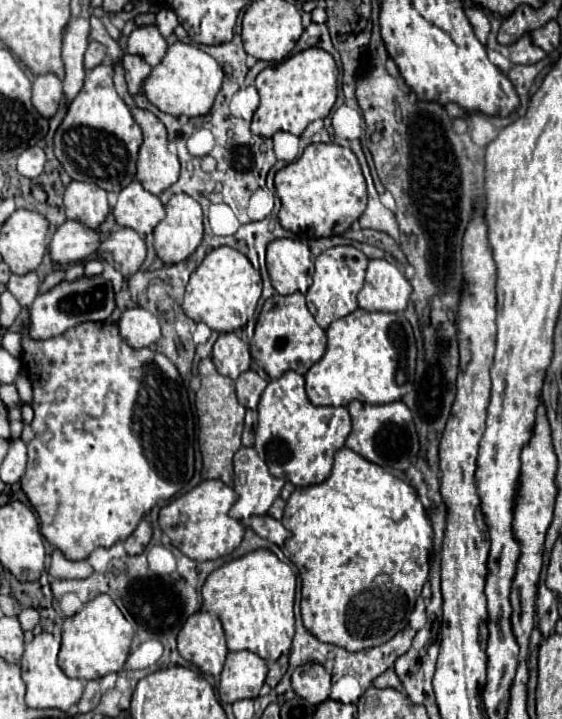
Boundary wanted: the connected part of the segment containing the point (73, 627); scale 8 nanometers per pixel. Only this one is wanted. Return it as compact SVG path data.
M99 594L83 606L81 612L63 622L63 640L59 650L59 666L69 678L95 680L109 672L119 672L127 660L133 640L133 628L115 606L111 596Z

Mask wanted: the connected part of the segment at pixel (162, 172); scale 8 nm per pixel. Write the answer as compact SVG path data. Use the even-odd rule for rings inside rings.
M115 64L115 88L117 88L119 96L125 100L125 104L131 108L131 114L133 114L135 122L137 122L139 128L143 130L143 144L141 144L141 148L139 148L139 158L137 158L137 180L143 184L145 190L149 190L149 192L153 192L153 194L161 194L161 192L167 190L171 184L175 184L177 178L179 178L179 160L177 160L177 154L173 154L173 152L169 150L167 130L165 130L165 126L161 124L161 120L159 120L153 112L137 108L133 96L131 96L129 90L127 90L125 76L123 76L123 66L121 66L121 64Z

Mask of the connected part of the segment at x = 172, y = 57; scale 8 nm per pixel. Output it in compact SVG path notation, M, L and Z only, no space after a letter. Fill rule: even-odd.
M175 42L167 48L163 60L151 70L151 74L143 82L143 92L147 100L157 106L161 112L167 112L171 116L205 116L217 92L221 90L223 82L223 70L221 66L198 45L187 42Z

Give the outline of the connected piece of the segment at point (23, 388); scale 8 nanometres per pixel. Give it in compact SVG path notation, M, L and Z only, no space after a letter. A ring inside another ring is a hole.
M19 376L17 382L15 382L15 386L17 386L19 396L21 396L23 402L31 402L33 400L33 390L31 390L31 384L29 384L29 380L25 376Z

